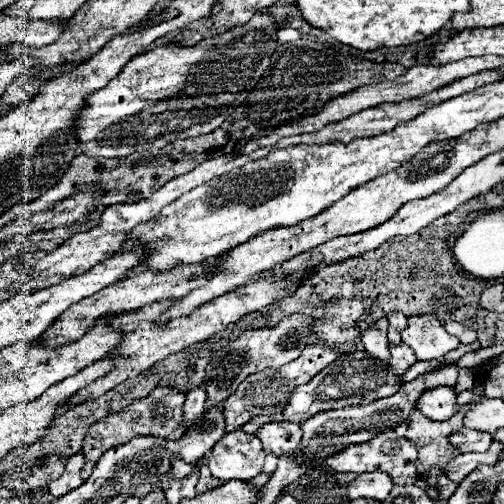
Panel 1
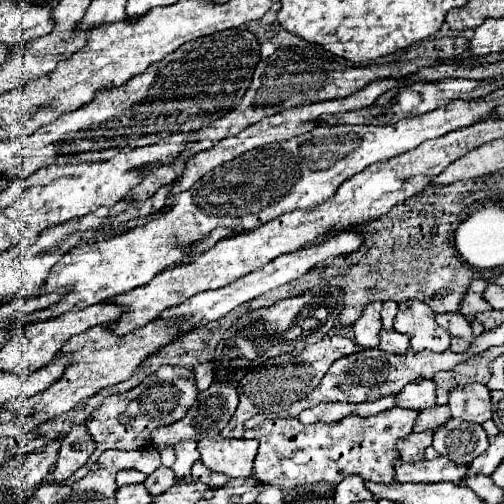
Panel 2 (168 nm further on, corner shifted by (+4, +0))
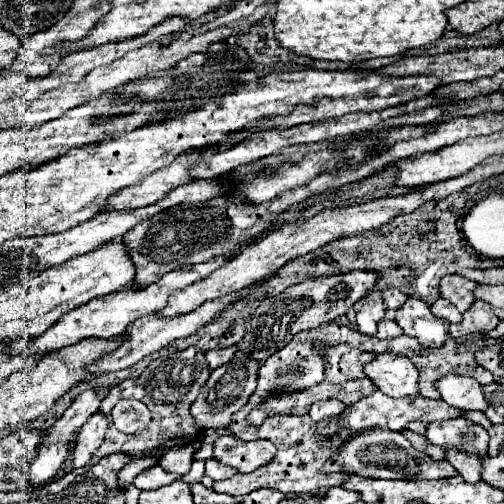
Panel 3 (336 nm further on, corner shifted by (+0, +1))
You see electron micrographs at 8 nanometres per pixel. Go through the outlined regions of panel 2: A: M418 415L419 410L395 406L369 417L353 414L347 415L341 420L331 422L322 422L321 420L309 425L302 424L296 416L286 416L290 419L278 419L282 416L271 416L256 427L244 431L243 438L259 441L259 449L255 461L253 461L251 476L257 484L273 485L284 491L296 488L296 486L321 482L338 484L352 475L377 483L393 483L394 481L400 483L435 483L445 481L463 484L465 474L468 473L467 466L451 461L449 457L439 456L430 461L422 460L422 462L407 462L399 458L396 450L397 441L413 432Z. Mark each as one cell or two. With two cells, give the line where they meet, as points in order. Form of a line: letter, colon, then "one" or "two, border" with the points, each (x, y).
A: two, border (398, 458), (392, 463), (392, 478), (394, 480)

